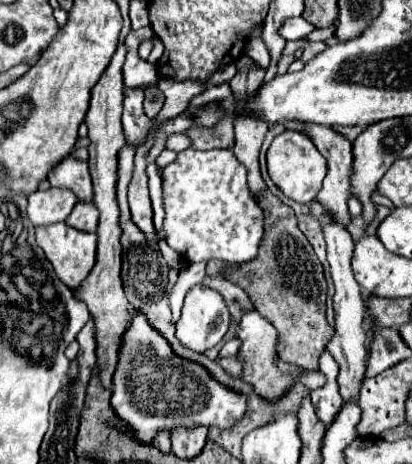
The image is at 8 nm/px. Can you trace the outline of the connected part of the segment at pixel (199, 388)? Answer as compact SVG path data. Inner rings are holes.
M131 308L129 328L121 338L119 348L119 362L113 374L113 394L111 394L113 412L117 418L125 422L131 430L133 440L153 444L155 436L163 430L173 428L197 428L197 426L217 426L219 430L227 430L239 424L247 412L247 396L235 392L233 388L217 382L205 366L199 362L181 358L173 352L171 344L157 332L145 314ZM141 348L149 350L147 358L143 356ZM143 360L149 360L147 364ZM135 366L147 366L153 370L153 378L133 376ZM141 380L141 382L139 382Z

